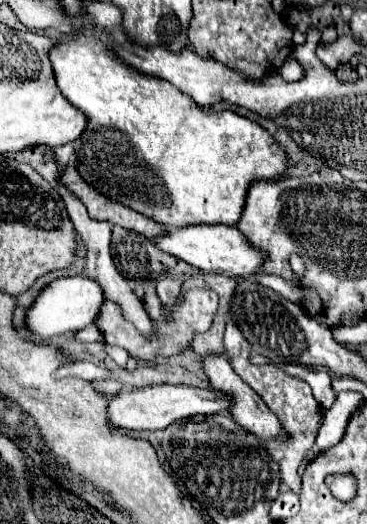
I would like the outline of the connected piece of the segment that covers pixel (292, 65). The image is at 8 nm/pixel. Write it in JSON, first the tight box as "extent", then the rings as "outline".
{"extent":[279,57,303,81],"outline":[[[289,57],[287,63],[279,69],[279,75],[285,79],[285,81],[299,81],[303,77],[303,67],[297,63],[295,57]]]}

